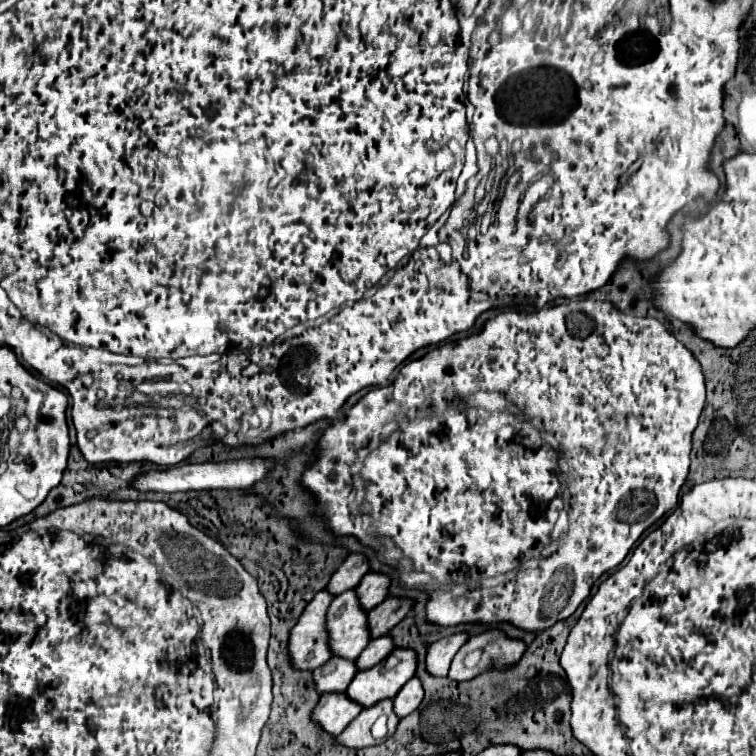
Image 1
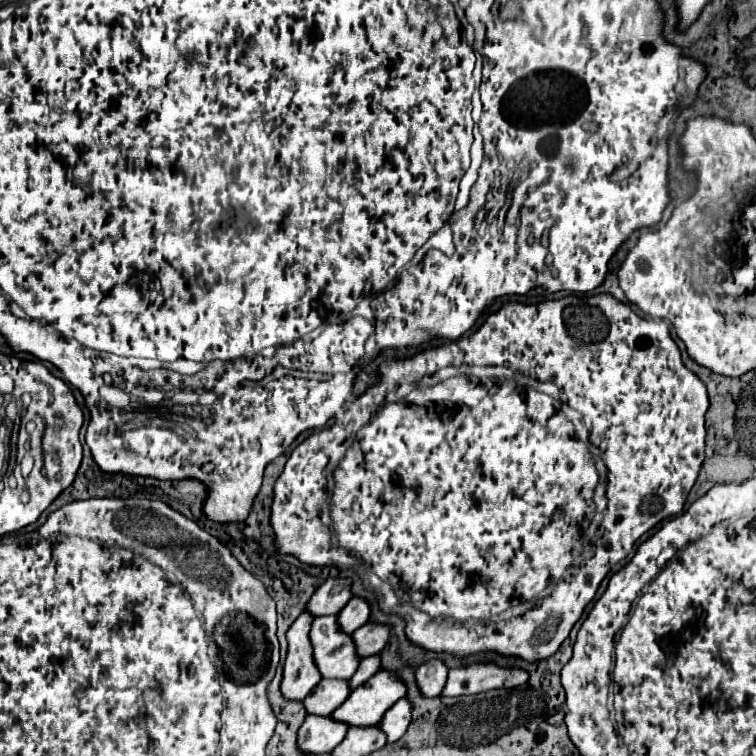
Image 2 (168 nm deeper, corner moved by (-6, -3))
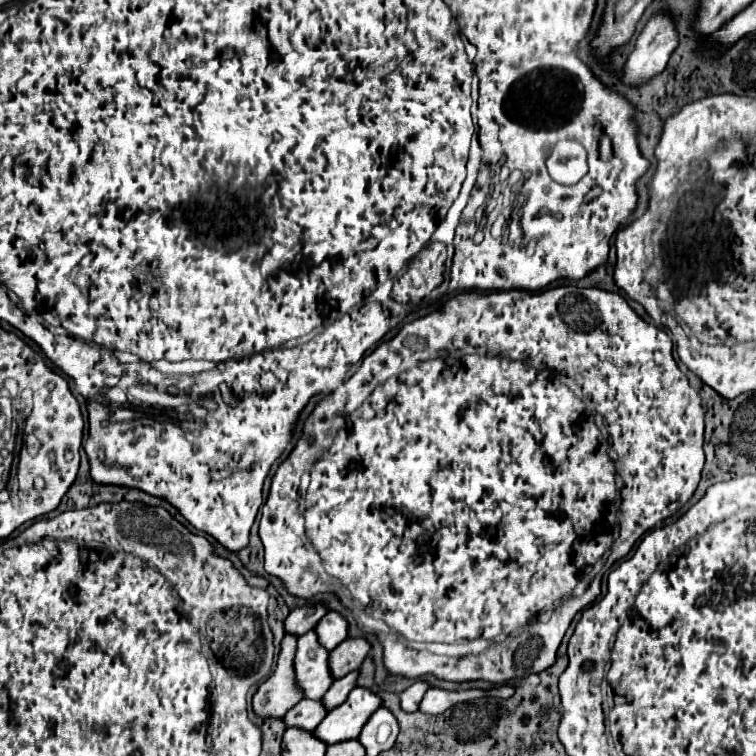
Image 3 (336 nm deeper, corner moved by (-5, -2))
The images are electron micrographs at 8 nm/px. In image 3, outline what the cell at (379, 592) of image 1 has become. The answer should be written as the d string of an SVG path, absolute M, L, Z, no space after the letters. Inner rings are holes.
M327 612L323 616L323 620L315 626L319 642L327 650L333 650L341 640L345 640L347 638L347 630L349 630L349 622L339 612Z

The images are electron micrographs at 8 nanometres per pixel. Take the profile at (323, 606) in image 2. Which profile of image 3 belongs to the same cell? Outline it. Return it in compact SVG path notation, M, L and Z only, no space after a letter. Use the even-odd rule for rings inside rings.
M307 604L307 606L299 606L295 610L291 610L291 614L285 620L285 630L291 634L305 634L309 630L313 630L313 626L317 626L317 622L327 614L327 606L325 604Z

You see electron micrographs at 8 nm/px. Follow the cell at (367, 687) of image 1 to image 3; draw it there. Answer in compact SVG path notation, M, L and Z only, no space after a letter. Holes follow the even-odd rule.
M357 686L341 706L327 712L325 720L315 728L315 736L325 744L357 738L357 734L361 734L361 726L365 726L381 704L381 698L373 690Z

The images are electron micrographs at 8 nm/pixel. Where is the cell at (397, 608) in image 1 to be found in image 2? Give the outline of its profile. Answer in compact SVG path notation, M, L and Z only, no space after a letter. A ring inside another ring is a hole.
M366 623L358 631L354 631L352 641L356 645L356 655L360 659L378 655L384 645L388 643L390 637L390 627L388 625L376 625L376 623Z

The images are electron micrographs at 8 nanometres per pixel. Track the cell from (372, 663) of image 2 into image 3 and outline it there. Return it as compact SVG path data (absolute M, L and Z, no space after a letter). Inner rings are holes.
M355 670L353 674L347 674L343 678L339 678L337 682L331 684L331 688L327 690L327 694L323 696L323 702L325 702L325 708L327 710L333 710L335 706L343 704L349 696L349 692L357 686L357 678L359 678L359 670Z

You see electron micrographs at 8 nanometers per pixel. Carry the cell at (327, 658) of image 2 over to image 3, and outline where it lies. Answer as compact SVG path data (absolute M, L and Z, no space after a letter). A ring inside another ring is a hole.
M313 630L303 634L297 642L295 674L305 698L311 700L323 698L325 690L333 684L333 676L329 676L329 650L317 646L317 634L313 634Z

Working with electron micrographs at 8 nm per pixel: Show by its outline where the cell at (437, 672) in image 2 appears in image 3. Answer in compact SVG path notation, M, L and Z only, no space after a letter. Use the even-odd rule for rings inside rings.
M425 680L413 682L407 690L401 692L401 708L405 712L415 712L421 704L421 698L425 696L425 690L429 690L429 684Z

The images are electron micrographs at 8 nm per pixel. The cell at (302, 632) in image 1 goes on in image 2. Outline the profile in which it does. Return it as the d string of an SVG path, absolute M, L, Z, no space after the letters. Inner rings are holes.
M302 613L292 627L288 629L288 655L284 663L284 675L280 683L280 691L284 699L302 701L322 679L318 675L318 667L314 667L314 659L310 655L310 623L312 617Z

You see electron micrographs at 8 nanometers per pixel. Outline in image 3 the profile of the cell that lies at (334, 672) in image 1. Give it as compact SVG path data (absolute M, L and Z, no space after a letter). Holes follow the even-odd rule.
M303 698L299 704L295 704L285 714L285 722L287 722L287 726L299 726L305 730L315 730L325 716L327 716L327 712L325 712L325 704L321 700L309 702L307 698Z

